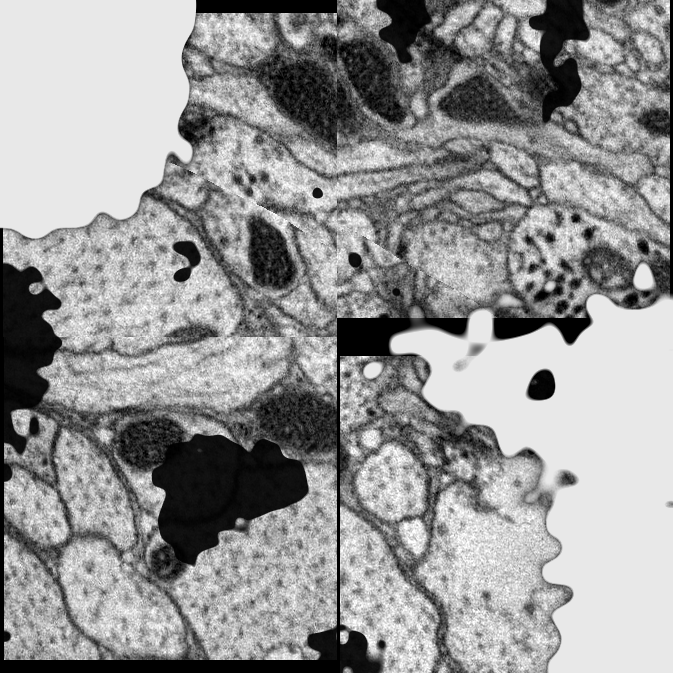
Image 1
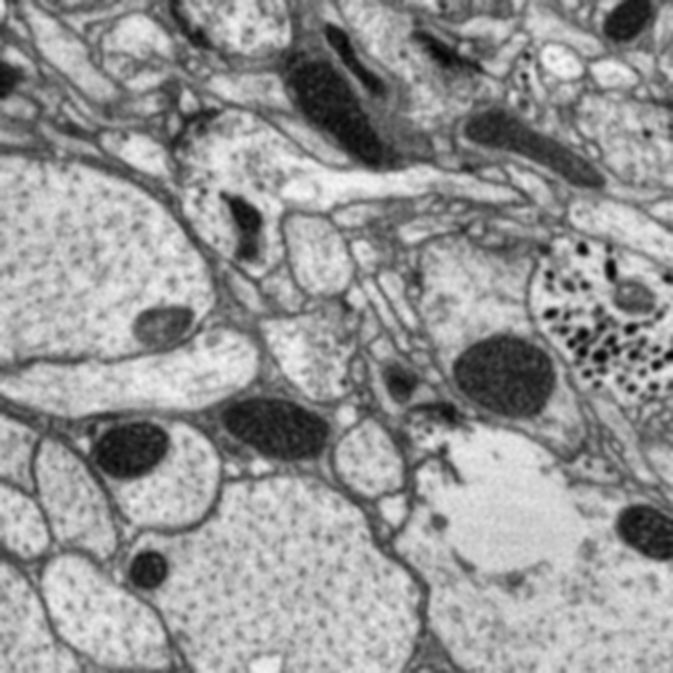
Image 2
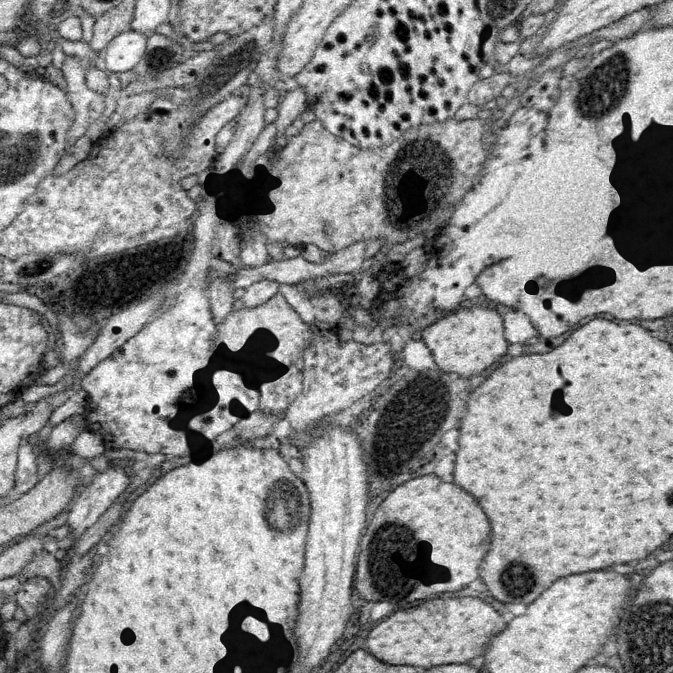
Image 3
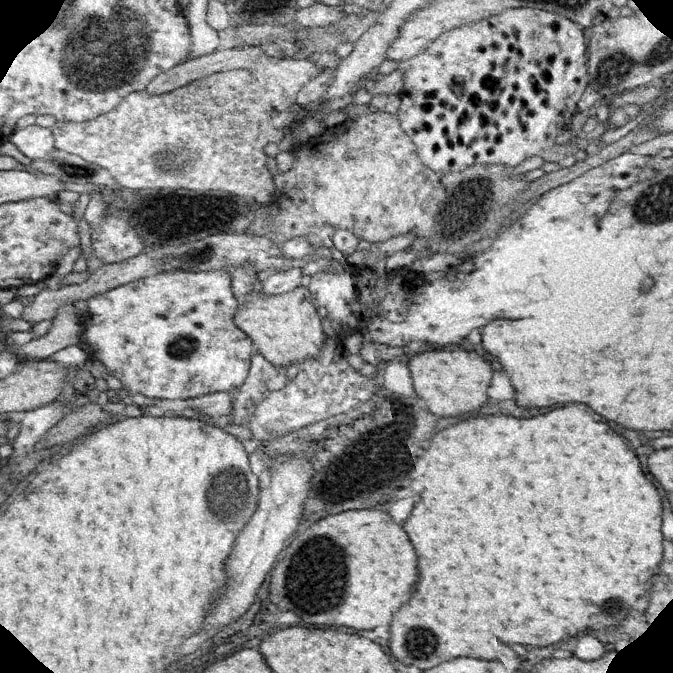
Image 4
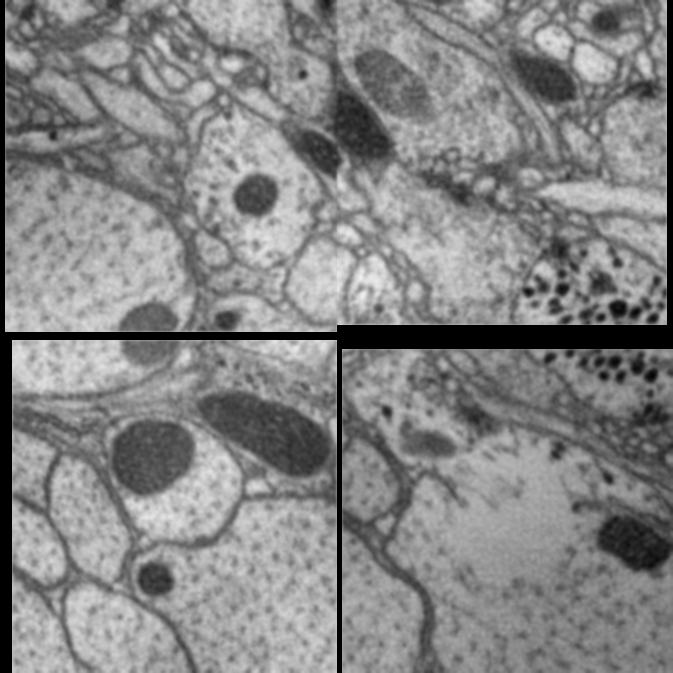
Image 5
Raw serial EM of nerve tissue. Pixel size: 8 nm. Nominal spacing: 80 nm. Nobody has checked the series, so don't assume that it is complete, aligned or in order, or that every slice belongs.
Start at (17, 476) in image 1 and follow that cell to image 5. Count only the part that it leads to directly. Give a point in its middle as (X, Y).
(24, 534)

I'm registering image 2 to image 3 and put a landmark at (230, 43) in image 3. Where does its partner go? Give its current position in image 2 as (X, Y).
(594, 160)

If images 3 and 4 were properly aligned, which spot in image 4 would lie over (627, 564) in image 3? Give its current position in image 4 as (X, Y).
(516, 644)

